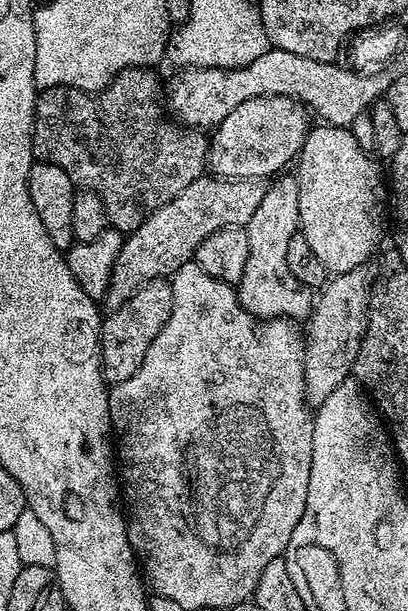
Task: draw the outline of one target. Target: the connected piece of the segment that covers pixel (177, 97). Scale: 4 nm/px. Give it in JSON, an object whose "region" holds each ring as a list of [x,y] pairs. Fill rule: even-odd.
{"region":[[[270,48],[263,56],[253,60],[251,64],[239,68],[187,68],[179,72],[169,86],[169,104],[174,114],[182,121],[182,125],[189,128],[213,128],[221,120],[233,112],[233,108],[245,100],[260,98],[265,95],[285,95],[287,98],[295,98],[306,106],[314,115],[315,113],[324,123],[333,126],[348,127],[352,121],[386,93],[385,80],[381,74],[371,78],[361,78],[350,66],[339,66],[335,62],[321,62],[309,57],[294,55],[284,50]]]}

